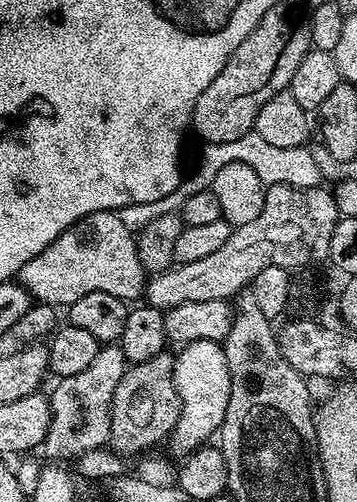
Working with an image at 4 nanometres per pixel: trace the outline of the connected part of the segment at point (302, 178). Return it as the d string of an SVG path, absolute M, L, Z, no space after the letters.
M254 132L242 134L237 140L229 140L228 142L213 142L202 147L203 159L199 162L199 167L195 170L192 178L184 177L178 188L161 200L153 200L145 204L129 204L123 206L117 213L121 224L125 224L125 228L129 228L132 232L137 232L141 228L145 228L145 224L149 224L149 220L157 220L157 216L165 216L166 214L174 214L183 205L183 201L189 196L193 196L193 192L201 192L208 189L218 179L218 173L225 164L234 161L240 161L243 164L249 164L253 171L256 172L256 179L263 181L264 187L268 186L292 186L293 188L313 188L322 183L323 174L319 171L319 164L314 156L307 151L306 145L294 146L293 148L276 148L273 144L265 144L265 140L261 140L261 136Z

